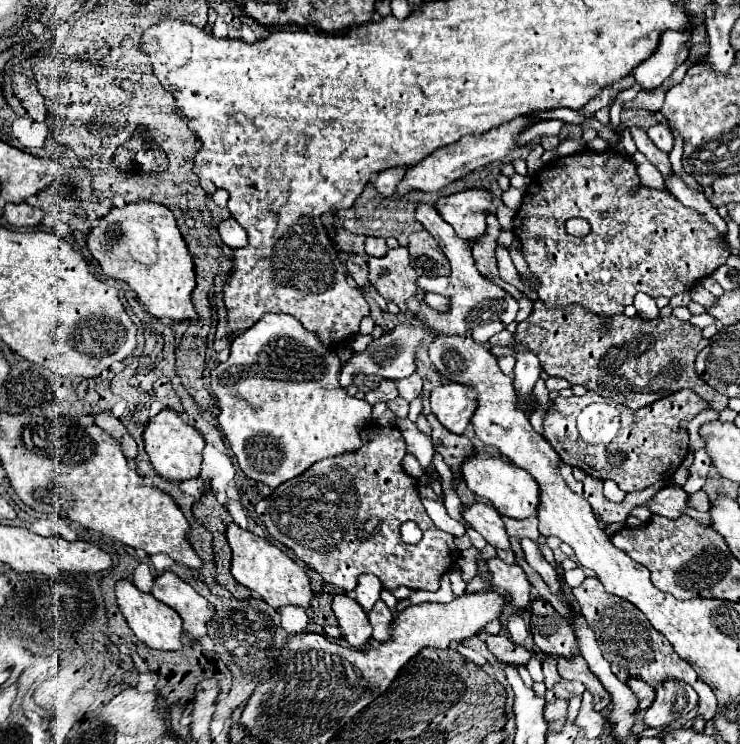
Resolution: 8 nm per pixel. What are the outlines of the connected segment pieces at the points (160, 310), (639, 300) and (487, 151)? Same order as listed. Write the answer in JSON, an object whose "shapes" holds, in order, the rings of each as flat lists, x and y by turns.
{"shapes":[[[136,200,124,208,112,208,88,234,88,250,102,266,104,274,124,280,146,306,146,310,164,320,196,320,190,300,194,282,194,264,176,226,174,214,152,200]],[[638,292,636,294,636,300,634,300,634,306,638,310,638,316,642,318,656,318,658,316,658,306,656,306,656,300]],[[518,116,506,124,500,124,498,128,492,128,490,132,484,132,482,136,464,136,462,140,458,140,452,146,436,150,434,154,430,154,428,158,424,158,422,162,418,162,416,166,410,166,406,170,406,176,396,186,394,196,406,196,410,192,438,192,438,190,446,188,448,184,468,176,472,170,504,158,504,154,508,154,512,148,516,148,516,136,520,132,524,132,530,124,532,122,528,116]]]}

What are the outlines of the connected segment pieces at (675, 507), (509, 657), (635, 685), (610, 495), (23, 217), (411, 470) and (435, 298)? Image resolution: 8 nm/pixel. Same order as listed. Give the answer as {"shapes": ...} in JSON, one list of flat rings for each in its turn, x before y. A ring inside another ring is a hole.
{"shapes":[[[664,486,648,504,646,508,650,514,658,514,664,518,676,520,678,516,684,514,688,502,688,494,680,486]],[[498,634,498,636,488,636,486,638,486,646,488,650,504,664,512,664,512,666,520,666,520,664,526,664,532,654,520,646,520,644,514,644,506,634]],[[630,676,628,678,628,682,626,682,630,688,632,688,632,692,638,696,638,700,640,700,640,710,646,710,652,702,654,702,654,688,650,688,644,680,634,680,634,676]],[[604,480,604,496,606,496,610,502,622,502,624,496,626,496,626,492,622,492,622,490,616,486,616,482]],[[26,202,22,204,6,204,4,208,4,218,8,220,8,224,22,228,22,226,38,226,44,218,44,212,40,208,28,206]],[[406,454,406,456,404,456,402,466,404,466,404,470,406,470,412,478,420,478,420,476,422,476,422,468,420,468,418,460,416,460,412,454]],[[426,294,424,302,426,302,426,306,430,306,436,312,448,312,450,310,448,300,444,296,438,296,438,294]]]}

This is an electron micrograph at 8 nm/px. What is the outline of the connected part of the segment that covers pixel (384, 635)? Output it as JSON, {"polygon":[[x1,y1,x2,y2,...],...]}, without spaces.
{"polygon":[[377,600,375,606,367,613,372,626,372,638,378,642,386,642,391,636,393,614,381,600]]}

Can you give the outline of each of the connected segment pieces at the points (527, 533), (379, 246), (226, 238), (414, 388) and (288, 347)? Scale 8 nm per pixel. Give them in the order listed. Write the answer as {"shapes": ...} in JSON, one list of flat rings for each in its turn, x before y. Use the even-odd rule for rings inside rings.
{"shapes":[[[502,516,504,526,508,536,516,536,516,538,530,538,530,540,538,540,540,532,538,532,538,520,534,518,526,518,526,520,514,520,514,518,506,518]],[[368,236,368,238,366,238,366,254,368,254,368,256,382,258,382,256,386,256,386,252,388,252,386,240,374,238,374,236]],[[234,218,222,220,218,224,218,234,220,234,220,240,230,248,242,248,248,242,244,228]],[[414,372,412,376,408,378,402,378,402,380,396,380,396,386,398,386,398,392,404,400,412,402,420,392,422,392,422,378]],[[264,314,250,330,232,340,230,356,210,372,210,388,220,406,220,428,226,434,240,470,270,488,300,476,318,460,356,452,362,446,360,430,370,422,372,406,366,400,348,396,340,388,342,362,334,350,320,344,318,336,306,332,288,314]]]}

